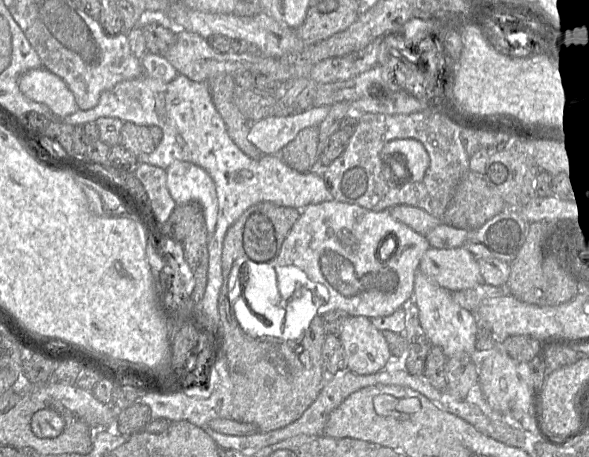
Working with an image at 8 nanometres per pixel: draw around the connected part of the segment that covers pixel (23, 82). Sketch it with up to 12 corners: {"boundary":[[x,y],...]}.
{"boundary":[[44,67],[23,73],[18,86],[55,119],[79,110],[66,83]]}

